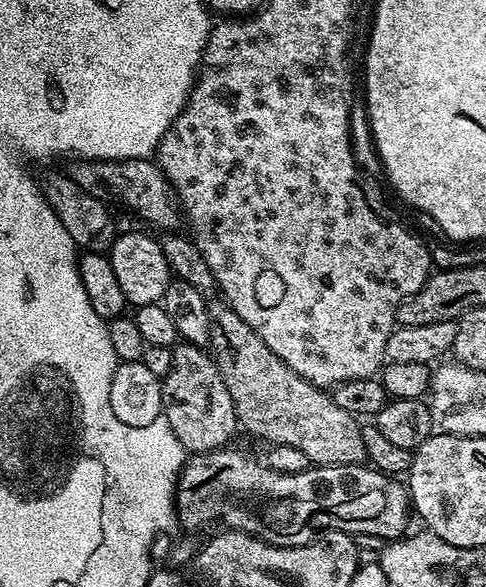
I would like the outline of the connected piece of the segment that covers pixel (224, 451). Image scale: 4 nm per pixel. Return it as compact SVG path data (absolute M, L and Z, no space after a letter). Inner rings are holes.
M234 447L219 448L216 452L201 452L192 455L183 465L182 473L178 484L175 485L175 514L178 527L183 527L187 532L203 532L206 528L211 528L214 524L223 524L224 529L237 532L247 532L251 536L258 536L259 539L272 544L278 548L301 548L305 544L310 544L316 539L315 528L320 530L339 531L342 534L352 532L355 536L380 536L383 542L390 542L402 537L408 531L407 515L412 515L411 497L407 495L407 489L398 479L392 478L386 472L376 472L374 468L366 463L362 464L324 464L322 466L312 466L297 474L281 474L274 472L272 468L259 464L251 456L246 456L243 452L234 452Z

